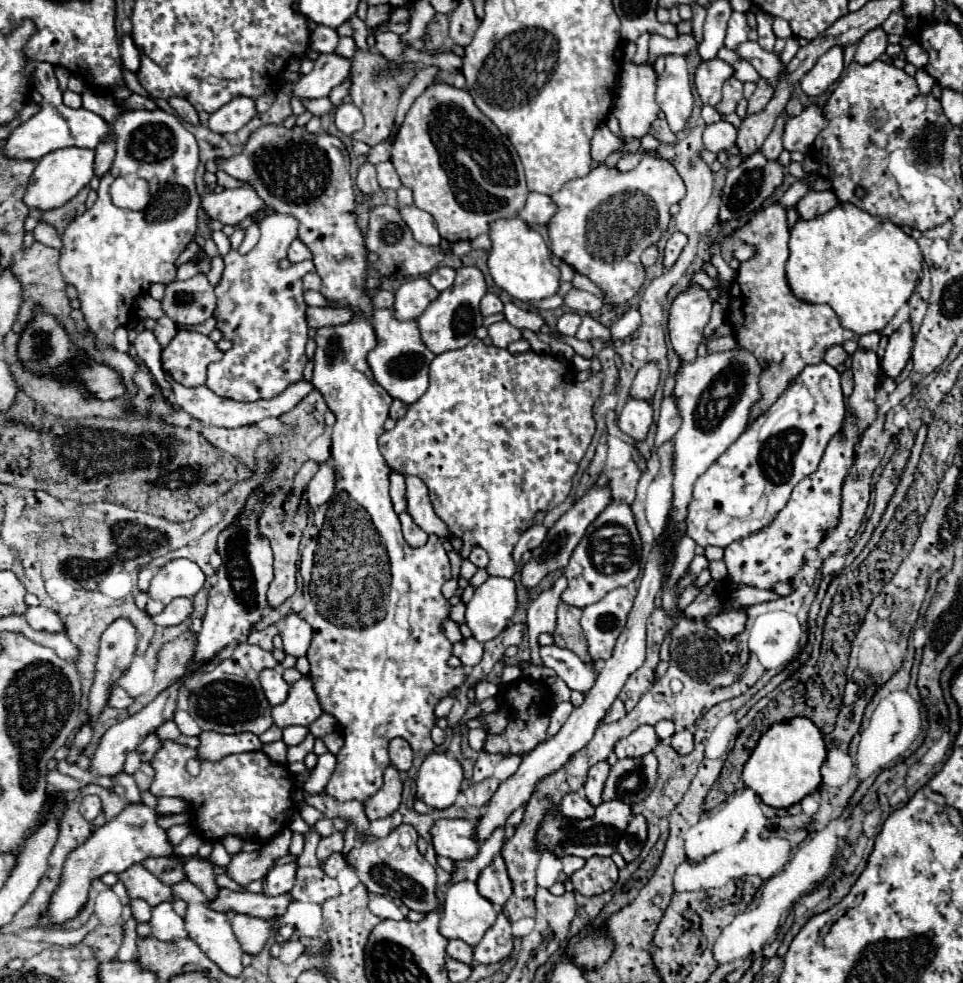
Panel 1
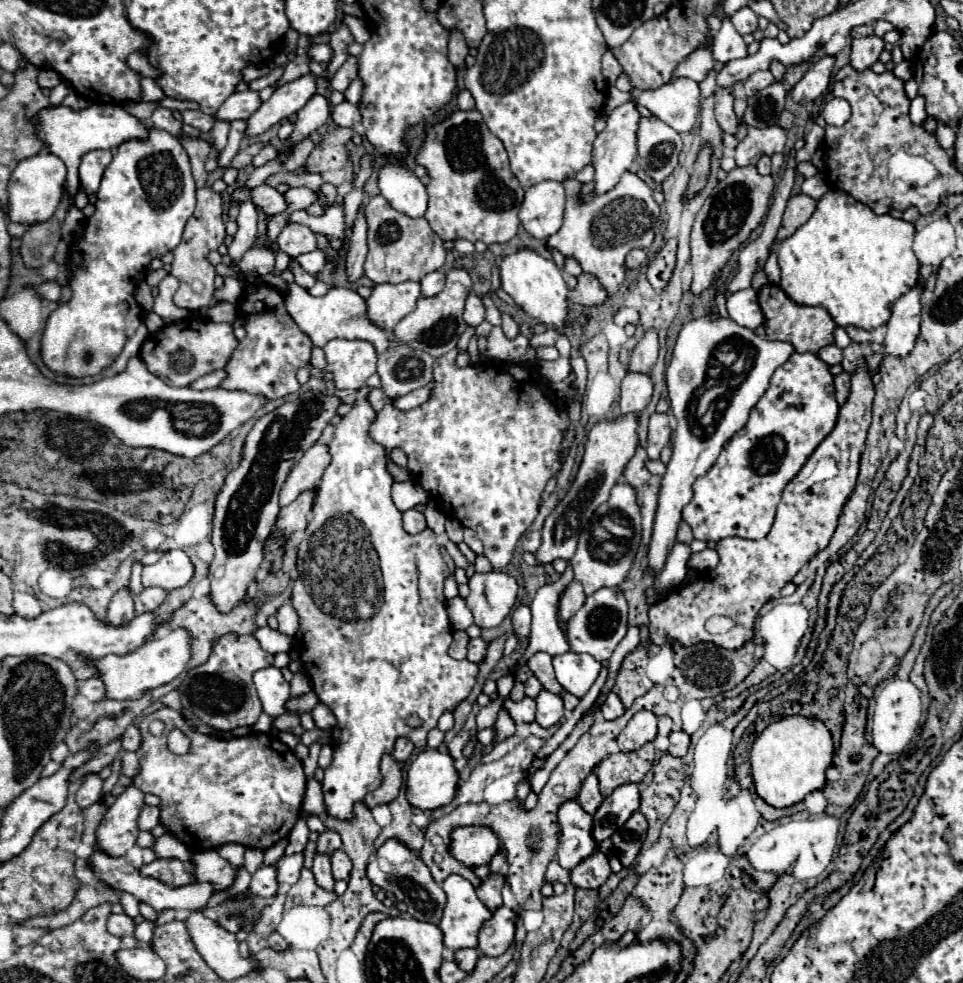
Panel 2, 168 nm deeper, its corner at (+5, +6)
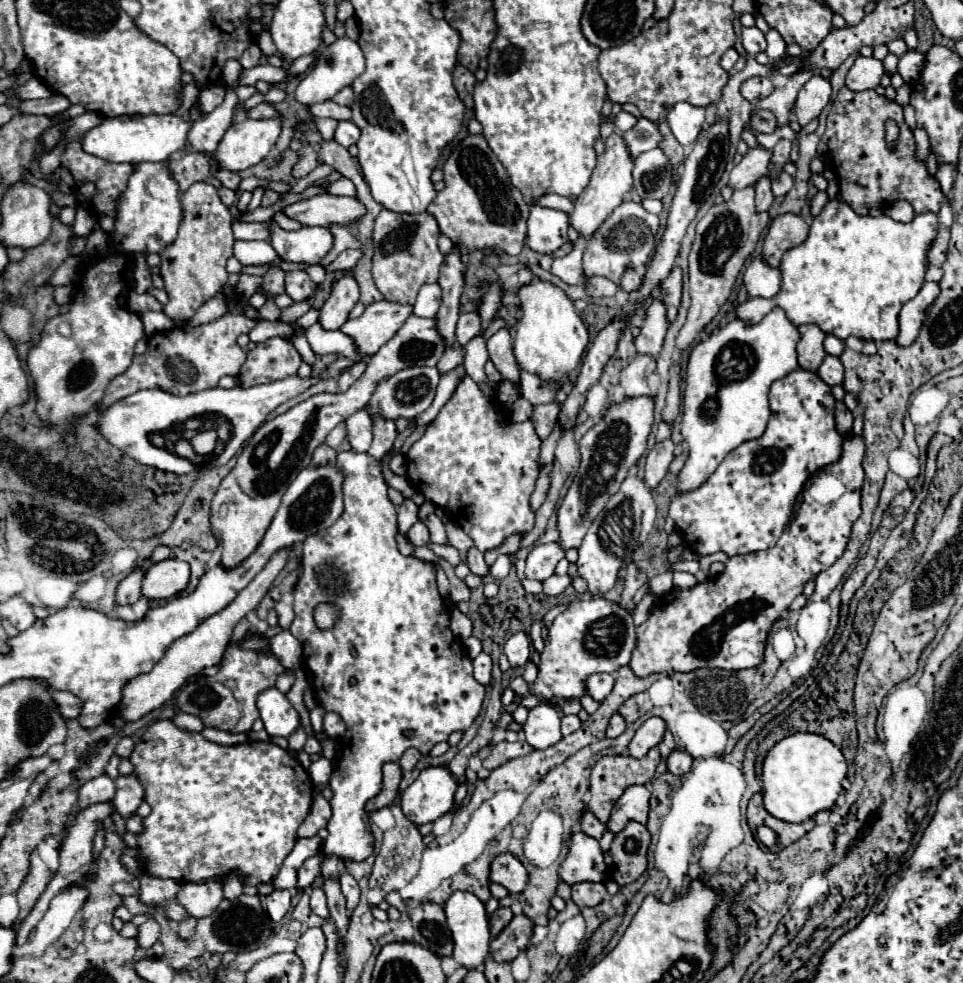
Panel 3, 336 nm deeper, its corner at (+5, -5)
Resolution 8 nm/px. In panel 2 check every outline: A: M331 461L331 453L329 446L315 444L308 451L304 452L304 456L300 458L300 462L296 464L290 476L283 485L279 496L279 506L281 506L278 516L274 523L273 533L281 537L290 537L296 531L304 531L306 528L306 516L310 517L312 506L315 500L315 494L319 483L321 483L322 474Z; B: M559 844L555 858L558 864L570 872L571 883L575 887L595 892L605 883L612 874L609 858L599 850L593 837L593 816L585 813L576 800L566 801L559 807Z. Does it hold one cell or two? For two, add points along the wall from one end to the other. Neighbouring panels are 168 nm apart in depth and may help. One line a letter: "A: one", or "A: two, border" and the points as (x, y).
A: two, border (315, 491), (308, 488), (292, 502), (281, 507)
B: two, border (598, 850), (576, 864), (569, 871)

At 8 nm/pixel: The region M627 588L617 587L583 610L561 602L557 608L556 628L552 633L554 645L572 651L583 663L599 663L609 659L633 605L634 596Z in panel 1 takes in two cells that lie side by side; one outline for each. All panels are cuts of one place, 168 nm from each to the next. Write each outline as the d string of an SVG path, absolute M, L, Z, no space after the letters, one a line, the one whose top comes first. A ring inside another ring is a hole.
M617 587L600 601L582 610L581 628L594 663L611 657L617 636L625 626L634 600L627 588Z
M561 602L557 608L556 628L552 633L557 647L572 651L583 663L594 662L581 628L582 609Z

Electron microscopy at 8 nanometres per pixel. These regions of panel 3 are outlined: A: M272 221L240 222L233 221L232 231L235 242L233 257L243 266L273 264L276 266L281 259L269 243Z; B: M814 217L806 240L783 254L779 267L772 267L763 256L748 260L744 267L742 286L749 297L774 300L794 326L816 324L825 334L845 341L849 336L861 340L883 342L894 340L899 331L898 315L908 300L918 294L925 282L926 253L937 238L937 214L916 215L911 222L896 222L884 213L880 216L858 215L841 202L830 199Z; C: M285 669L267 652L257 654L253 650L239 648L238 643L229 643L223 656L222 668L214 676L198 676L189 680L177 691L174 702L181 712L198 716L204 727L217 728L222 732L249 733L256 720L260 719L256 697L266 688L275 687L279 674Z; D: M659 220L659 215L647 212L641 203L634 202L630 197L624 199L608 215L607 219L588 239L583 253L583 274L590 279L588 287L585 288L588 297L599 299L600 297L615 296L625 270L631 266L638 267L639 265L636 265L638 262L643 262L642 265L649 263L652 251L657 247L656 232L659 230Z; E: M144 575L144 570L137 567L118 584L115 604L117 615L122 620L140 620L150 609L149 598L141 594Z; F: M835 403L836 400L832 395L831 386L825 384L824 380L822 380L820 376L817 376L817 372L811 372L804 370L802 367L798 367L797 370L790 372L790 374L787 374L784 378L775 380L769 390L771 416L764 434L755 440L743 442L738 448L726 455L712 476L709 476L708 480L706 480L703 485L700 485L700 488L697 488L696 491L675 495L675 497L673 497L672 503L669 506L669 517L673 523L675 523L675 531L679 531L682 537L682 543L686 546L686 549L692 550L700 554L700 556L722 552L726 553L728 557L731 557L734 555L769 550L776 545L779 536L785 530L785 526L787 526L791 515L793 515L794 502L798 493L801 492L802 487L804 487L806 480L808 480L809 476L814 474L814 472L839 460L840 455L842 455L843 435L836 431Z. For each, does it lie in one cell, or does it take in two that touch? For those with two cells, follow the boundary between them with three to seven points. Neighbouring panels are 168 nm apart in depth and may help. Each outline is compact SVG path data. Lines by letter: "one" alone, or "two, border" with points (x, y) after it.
A: two, border (235, 240), (258, 239), (268, 241)
B: two, border (779, 267), (781, 282), (779, 290), (773, 296), (774, 299)
C: one
D: two, border (589, 278), (600, 275), (618, 285)
E: two, border (141, 595), (134, 603), (116, 605)
F: one

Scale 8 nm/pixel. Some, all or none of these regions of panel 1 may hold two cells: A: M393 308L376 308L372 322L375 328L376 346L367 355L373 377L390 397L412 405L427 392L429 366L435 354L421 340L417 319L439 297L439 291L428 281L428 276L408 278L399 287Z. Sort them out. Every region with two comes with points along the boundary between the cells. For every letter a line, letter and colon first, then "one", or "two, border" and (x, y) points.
A: two, border (392, 308), (394, 314), (400, 320), (410, 318), (415, 320)

